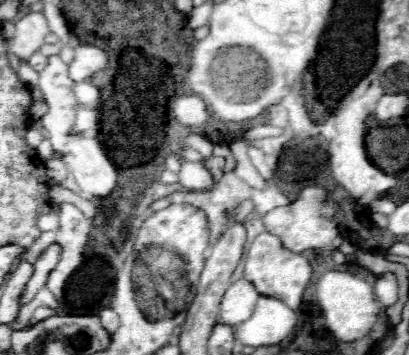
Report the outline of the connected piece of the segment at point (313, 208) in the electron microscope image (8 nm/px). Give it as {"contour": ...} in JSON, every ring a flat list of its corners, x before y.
{"contour":[[306,187,302,189,302,193,294,203,270,211,264,217,264,227,266,231,276,233,284,241,284,245,288,245,288,249,292,249,294,253,302,253,306,249,318,249,320,253,330,255,334,251,332,241,334,237,338,237,334,215,336,215,336,203,328,197,328,193,322,187]]}

